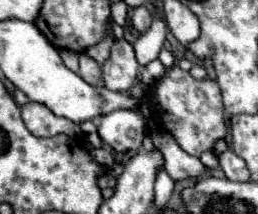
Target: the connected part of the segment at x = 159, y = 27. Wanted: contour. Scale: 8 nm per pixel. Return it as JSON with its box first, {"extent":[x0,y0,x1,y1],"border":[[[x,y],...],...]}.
{"extent":[133,17,167,67],"border":[[[153,17],[153,23],[149,27],[149,31],[145,31],[135,43],[133,43],[133,49],[135,49],[135,57],[137,57],[137,63],[143,67],[147,65],[149,61],[157,59],[159,51],[163,49],[163,43],[165,43],[165,35],[167,35],[167,25],[163,23],[161,17]]]}

